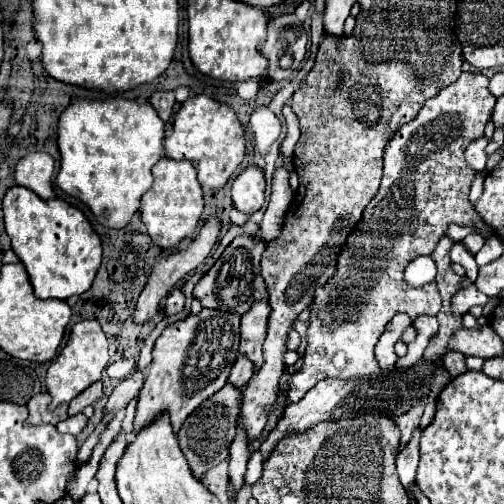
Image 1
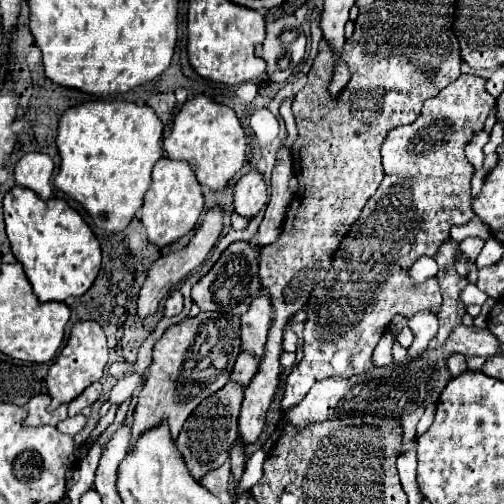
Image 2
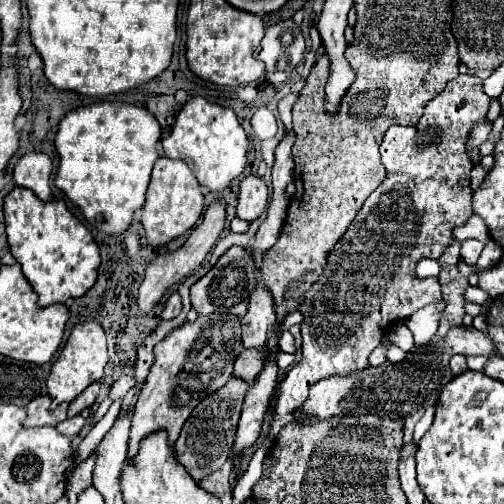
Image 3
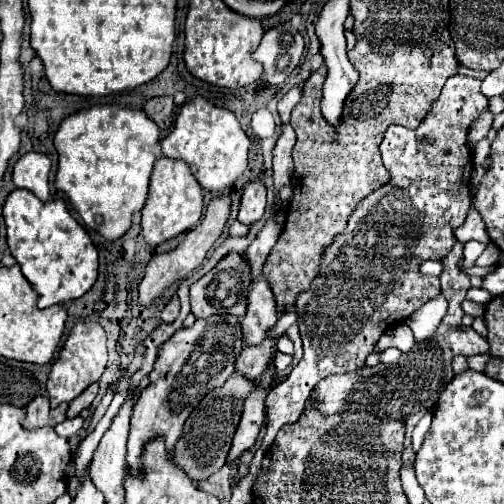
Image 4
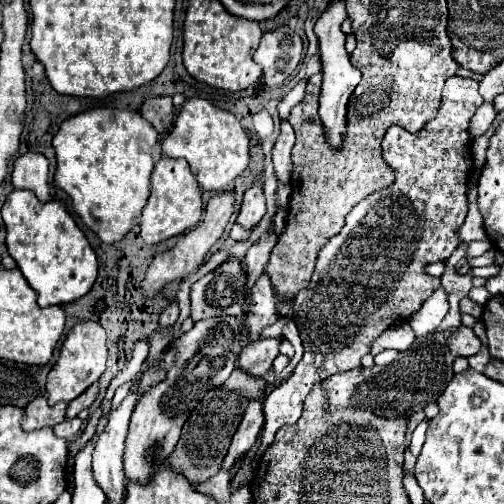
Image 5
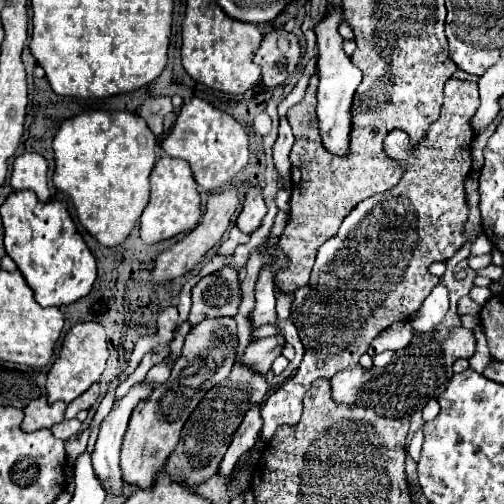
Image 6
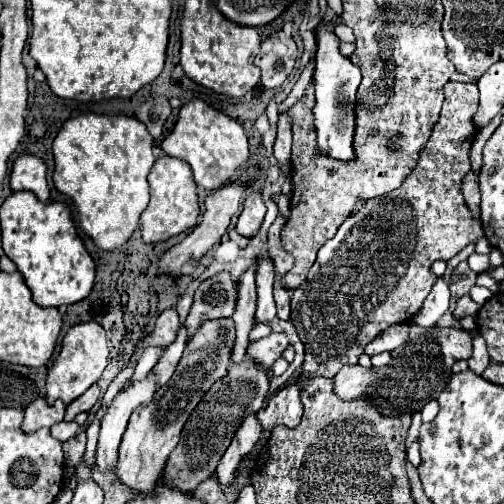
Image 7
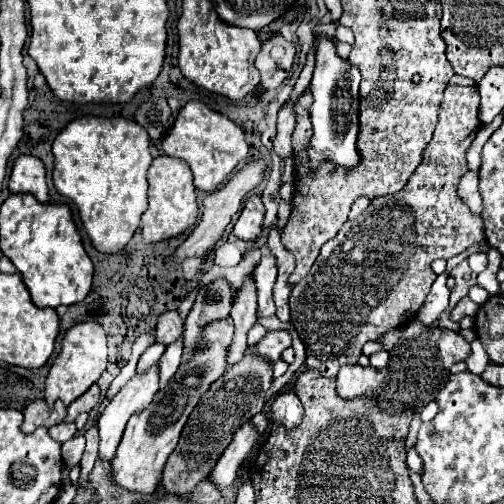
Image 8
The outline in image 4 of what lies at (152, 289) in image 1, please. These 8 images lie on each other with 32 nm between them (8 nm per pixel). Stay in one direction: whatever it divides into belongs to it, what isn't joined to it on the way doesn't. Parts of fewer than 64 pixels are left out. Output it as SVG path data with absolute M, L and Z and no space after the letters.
M216 196L216 198L212 198L210 204L208 204L208 208L206 208L206 214L204 214L202 222L196 228L192 228L186 234L186 238L174 250L156 254L150 260L150 264L146 266L146 276L142 278L140 288L138 288L140 290L140 304L142 306L150 306L154 302L154 298L158 298L164 292L164 288L168 288L172 282L184 280L192 270L196 270L204 262L208 250L214 246L214 242L224 232L224 226L226 226L228 216L230 216L230 204L232 204L232 200L228 196Z

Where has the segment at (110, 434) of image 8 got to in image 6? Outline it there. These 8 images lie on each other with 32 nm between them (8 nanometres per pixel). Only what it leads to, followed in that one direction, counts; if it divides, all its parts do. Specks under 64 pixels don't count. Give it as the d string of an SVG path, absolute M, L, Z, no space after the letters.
M138 382L138 384L134 384L128 394L124 394L120 400L114 402L110 414L102 420L100 434L98 434L98 442L96 442L96 450L94 450L94 454L92 454L92 466L94 466L94 472L96 472L98 480L102 482L102 486L108 488L108 490L114 492L114 494L120 492L122 486L124 486L124 482L120 480L120 444L122 444L122 440L124 440L124 432L126 432L126 428L128 428L130 414L132 414L132 410L136 408L138 402L148 400L148 396L152 394L152 390L154 390L154 384L150 384L150 382Z

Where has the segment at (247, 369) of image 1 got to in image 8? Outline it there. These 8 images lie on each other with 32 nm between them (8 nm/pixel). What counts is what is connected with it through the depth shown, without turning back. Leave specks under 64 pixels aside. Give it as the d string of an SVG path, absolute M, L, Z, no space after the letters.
M276 330L276 332L268 332L260 344L254 348L256 354L266 356L270 362L276 362L280 358L280 354L292 344L292 336L288 330Z

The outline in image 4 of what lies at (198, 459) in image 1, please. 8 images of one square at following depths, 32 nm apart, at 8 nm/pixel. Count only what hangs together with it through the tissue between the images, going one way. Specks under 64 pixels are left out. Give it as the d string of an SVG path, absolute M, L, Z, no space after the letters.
M234 372L224 386L208 392L208 396L204 396L204 400L192 410L192 416L188 416L182 436L172 452L172 462L178 468L182 468L192 482L206 480L208 476L212 476L214 472L218 472L224 466L230 444L232 444L232 436L234 436L240 416L242 416L244 400L252 390L256 390L256 386L258 386L258 382L248 380L240 372Z

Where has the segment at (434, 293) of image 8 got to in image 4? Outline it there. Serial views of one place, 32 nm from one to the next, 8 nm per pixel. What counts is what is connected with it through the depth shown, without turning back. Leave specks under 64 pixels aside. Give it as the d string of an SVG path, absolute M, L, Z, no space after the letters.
M440 292L434 300L430 300L428 304L424 304L424 308L416 310L408 320L406 324L412 328L414 332L414 338L416 340L424 340L432 334L436 334L436 328L438 324L442 322L444 314L448 310L448 302L444 298L444 294Z

